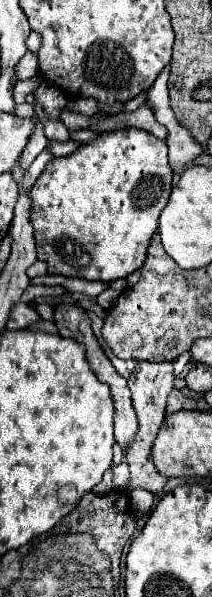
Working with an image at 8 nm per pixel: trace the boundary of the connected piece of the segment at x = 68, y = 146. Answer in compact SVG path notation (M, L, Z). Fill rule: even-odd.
M69 140L69 142L65 142L65 144L61 144L61 142L53 142L53 144L51 144L51 148L55 150L55 156L69 156L69 154L73 154L79 146L81 146L81 144L75 142L75 140Z

